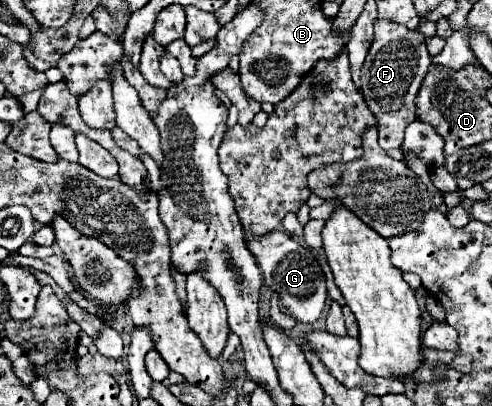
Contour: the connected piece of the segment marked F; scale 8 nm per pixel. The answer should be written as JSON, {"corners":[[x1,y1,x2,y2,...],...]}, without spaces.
{"corners":[[381,19,375,23,375,41,365,59,365,67,361,69,361,91,367,107,377,119,379,145,385,151,401,147,405,127,417,119,415,97,429,65,431,55,427,55,425,35,419,29,411,31,405,25]]}

